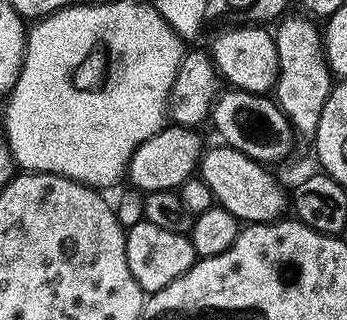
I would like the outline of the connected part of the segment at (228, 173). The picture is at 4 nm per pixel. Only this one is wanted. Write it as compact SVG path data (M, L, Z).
M228 146L204 149L199 163L200 179L207 182L214 201L226 208L238 222L250 224L268 224L280 217L287 208L287 192L272 176L270 169L259 160L253 160L247 154Z

